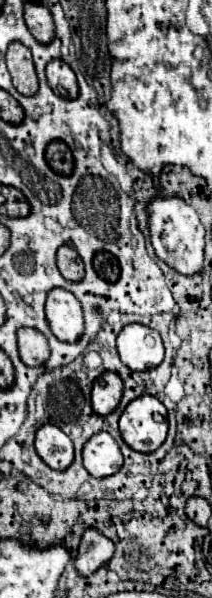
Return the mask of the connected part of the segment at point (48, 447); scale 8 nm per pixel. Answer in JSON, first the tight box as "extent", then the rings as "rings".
{"extent":[35,425,73,471],"rings":[[[43,425],[35,437],[37,455],[47,467],[55,471],[65,471],[73,463],[73,443],[71,439],[55,425]]]}

